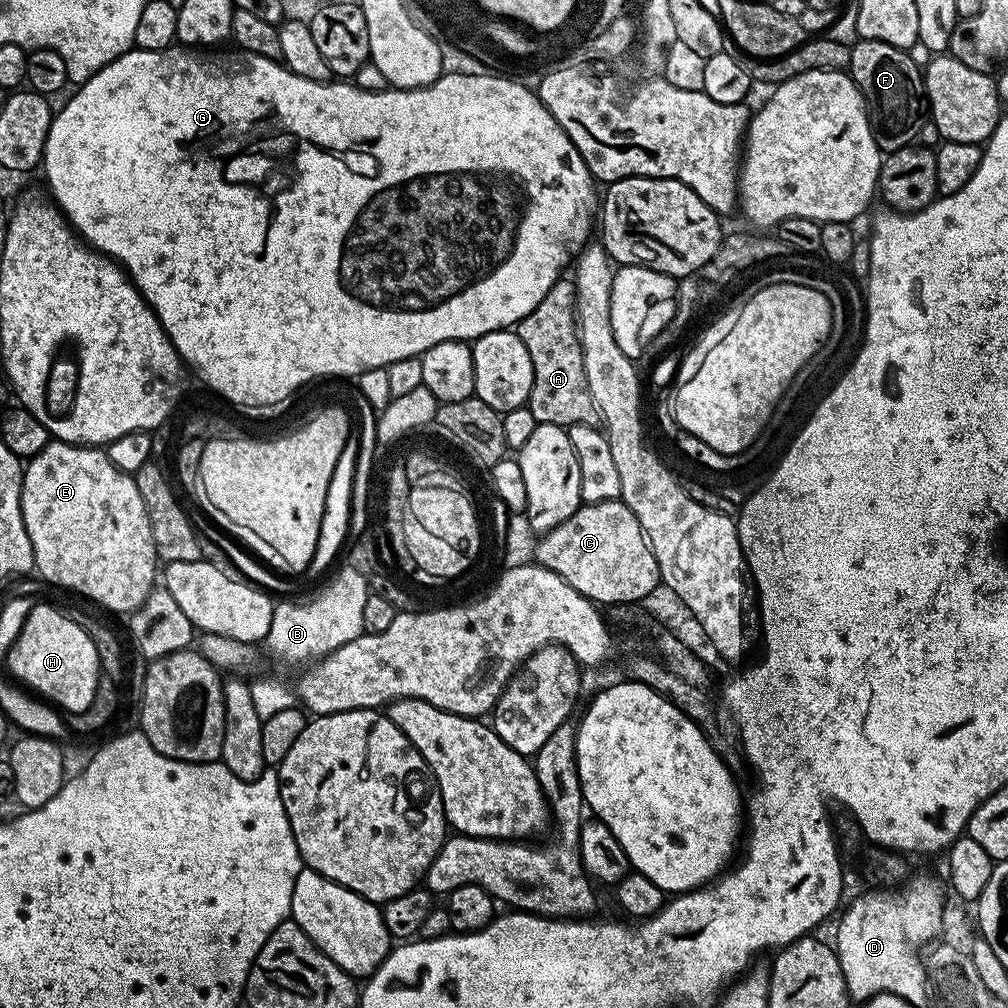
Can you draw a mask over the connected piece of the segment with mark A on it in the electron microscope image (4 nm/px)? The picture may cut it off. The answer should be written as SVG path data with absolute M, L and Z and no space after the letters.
M561 278L546 290L546 298L526 314L514 329L530 350L534 362L534 386L527 407L537 424L557 424L569 428L572 424L601 423L600 411L592 400L582 362L582 346L576 329L576 286L571 279Z

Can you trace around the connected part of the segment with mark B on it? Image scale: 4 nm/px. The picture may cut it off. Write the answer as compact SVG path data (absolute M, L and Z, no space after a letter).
M344 566L344 569L317 594L313 600L304 600L299 604L296 600L284 600L275 605L272 610L272 621L266 647L268 652L276 660L281 660L284 664L302 664L323 660L330 655L338 646L346 646L346 642L354 642L354 638L364 635L363 612L366 611L366 598L370 595L367 575L356 567Z

